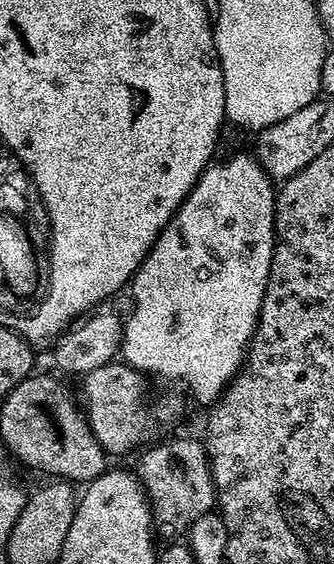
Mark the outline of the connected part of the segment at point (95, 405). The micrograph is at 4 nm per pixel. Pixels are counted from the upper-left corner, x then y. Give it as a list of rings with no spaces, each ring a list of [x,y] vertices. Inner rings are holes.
[[[126,362],[97,366],[97,370],[88,372],[82,377],[81,407],[97,442],[104,452],[112,457],[123,456],[126,452],[133,451],[138,444],[148,443],[147,404],[143,401],[147,384],[143,380],[146,380],[144,373],[138,372]]]

